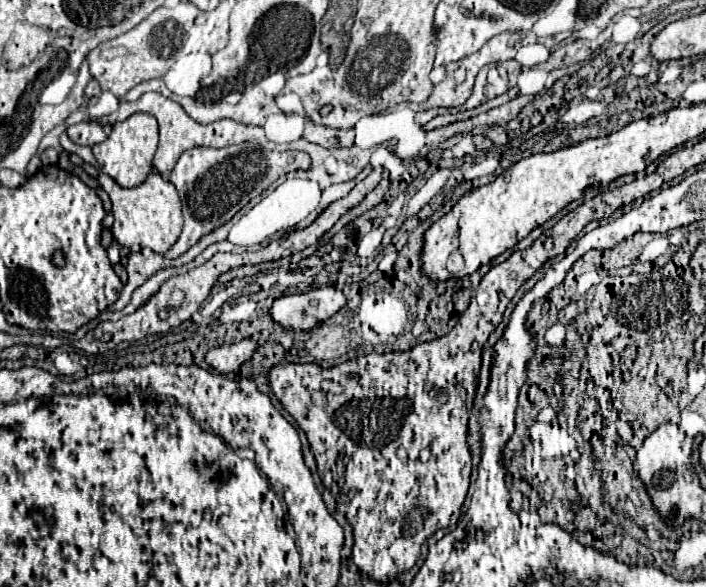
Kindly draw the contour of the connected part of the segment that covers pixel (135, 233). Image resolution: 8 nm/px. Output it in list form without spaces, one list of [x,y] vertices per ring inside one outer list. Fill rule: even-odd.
[[[151,171],[151,175],[139,187],[123,189],[111,177],[101,173],[99,187],[107,191],[107,195],[111,197],[113,203],[111,209],[115,215],[113,235],[117,237],[119,245],[129,249],[149,247],[159,255],[165,255],[175,245],[183,227],[183,215],[181,215],[181,201],[173,183],[165,181],[157,171]]]

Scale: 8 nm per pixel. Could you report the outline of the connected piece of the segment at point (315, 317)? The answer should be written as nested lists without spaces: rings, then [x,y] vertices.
[[[321,287],[299,295],[285,295],[275,299],[271,315],[287,329],[313,329],[335,315],[347,303],[343,291],[335,287]]]

